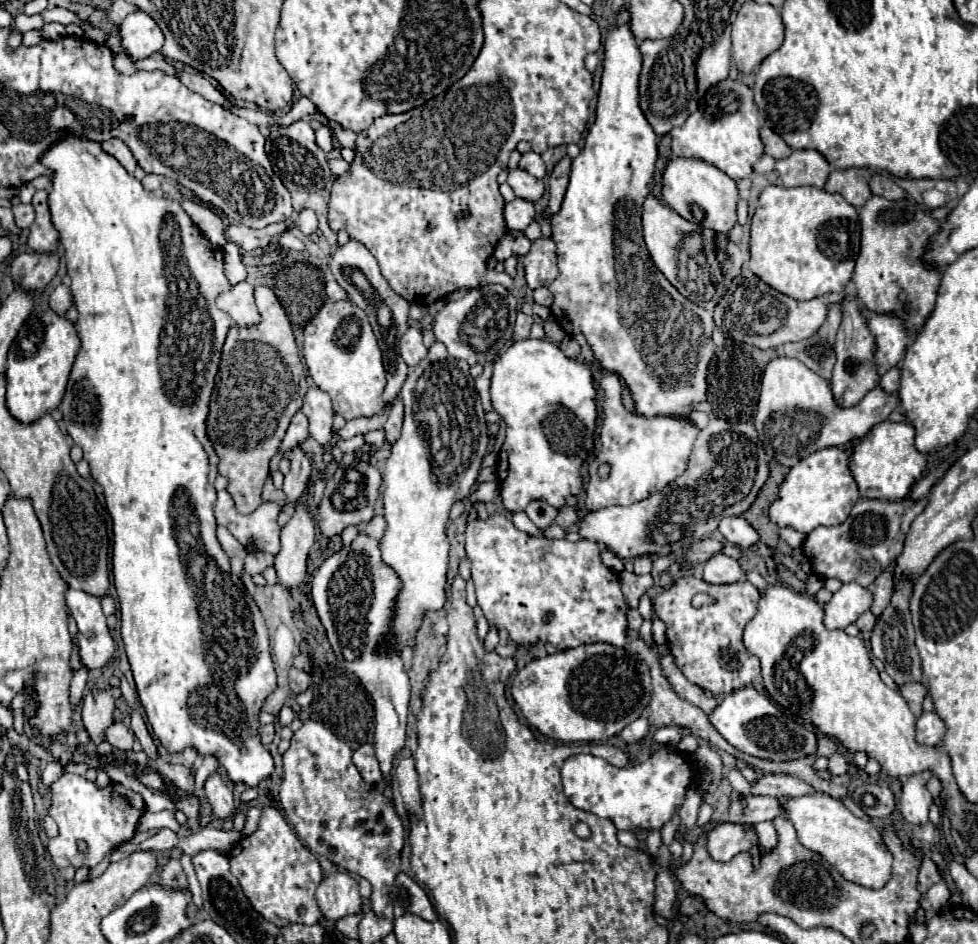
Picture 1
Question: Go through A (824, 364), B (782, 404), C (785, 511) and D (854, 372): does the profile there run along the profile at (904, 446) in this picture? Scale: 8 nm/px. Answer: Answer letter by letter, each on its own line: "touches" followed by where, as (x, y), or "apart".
A: apart
B: touches (867, 432)
C: touches (852, 474)
D: apart

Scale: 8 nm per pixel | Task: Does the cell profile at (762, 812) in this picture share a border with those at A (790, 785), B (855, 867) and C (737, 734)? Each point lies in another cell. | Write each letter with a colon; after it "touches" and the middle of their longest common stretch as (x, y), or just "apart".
A: touches (769, 795)
B: touches (783, 807)
C: apart

